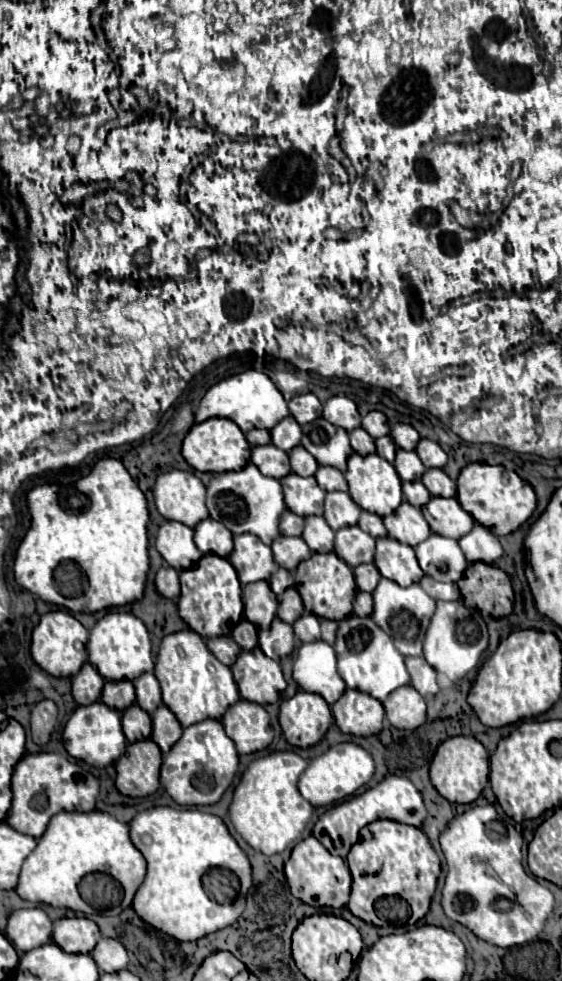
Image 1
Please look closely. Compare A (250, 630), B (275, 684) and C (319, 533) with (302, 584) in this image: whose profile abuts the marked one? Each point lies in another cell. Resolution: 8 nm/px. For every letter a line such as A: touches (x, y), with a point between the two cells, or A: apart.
A: apart
B: apart
C: touches (322, 552)

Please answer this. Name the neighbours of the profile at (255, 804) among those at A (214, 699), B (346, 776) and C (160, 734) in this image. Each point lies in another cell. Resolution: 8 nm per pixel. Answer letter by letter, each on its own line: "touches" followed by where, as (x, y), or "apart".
A: apart
B: touches (299, 790)
C: apart

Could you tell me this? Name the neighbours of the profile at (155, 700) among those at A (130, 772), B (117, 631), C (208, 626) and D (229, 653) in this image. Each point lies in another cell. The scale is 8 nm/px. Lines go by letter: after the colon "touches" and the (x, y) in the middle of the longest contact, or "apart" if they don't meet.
A: apart
B: touches (142, 673)
C: apart
D: apart

